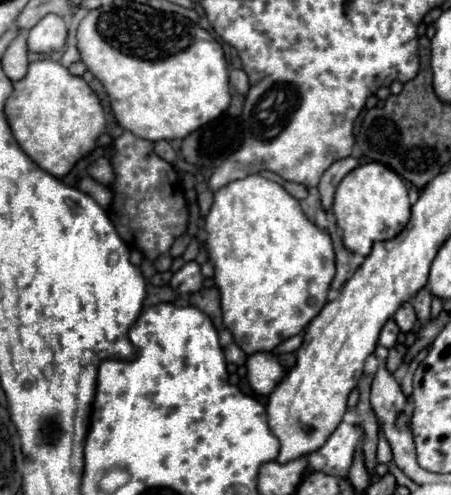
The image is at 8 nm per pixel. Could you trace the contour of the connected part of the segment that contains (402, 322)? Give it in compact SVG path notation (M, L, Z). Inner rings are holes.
M405 302L405 304L399 306L399 310L395 312L395 322L403 332L409 332L413 328L417 318L415 318L415 310L413 310L411 302Z

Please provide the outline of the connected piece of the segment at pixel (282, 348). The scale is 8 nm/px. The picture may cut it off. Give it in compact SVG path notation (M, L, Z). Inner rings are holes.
M297 334L297 336L285 340L283 344L279 344L279 348L275 350L275 354L281 354L281 352L295 352L295 350L301 346L301 342L303 342L303 334Z

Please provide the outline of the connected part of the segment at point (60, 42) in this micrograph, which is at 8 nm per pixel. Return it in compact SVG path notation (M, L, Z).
M47 14L43 16L43 20L39 20L39 24L35 24L35 28L29 30L27 48L31 52L51 54L65 46L65 38L67 38L65 20L57 14Z

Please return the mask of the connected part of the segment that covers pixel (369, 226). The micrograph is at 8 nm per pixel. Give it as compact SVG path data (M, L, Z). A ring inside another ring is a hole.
M367 162L351 170L335 190L333 214L337 226L343 230L343 244L347 250L367 256L373 242L395 238L411 216L412 201L407 194L406 182L393 170L379 162Z

